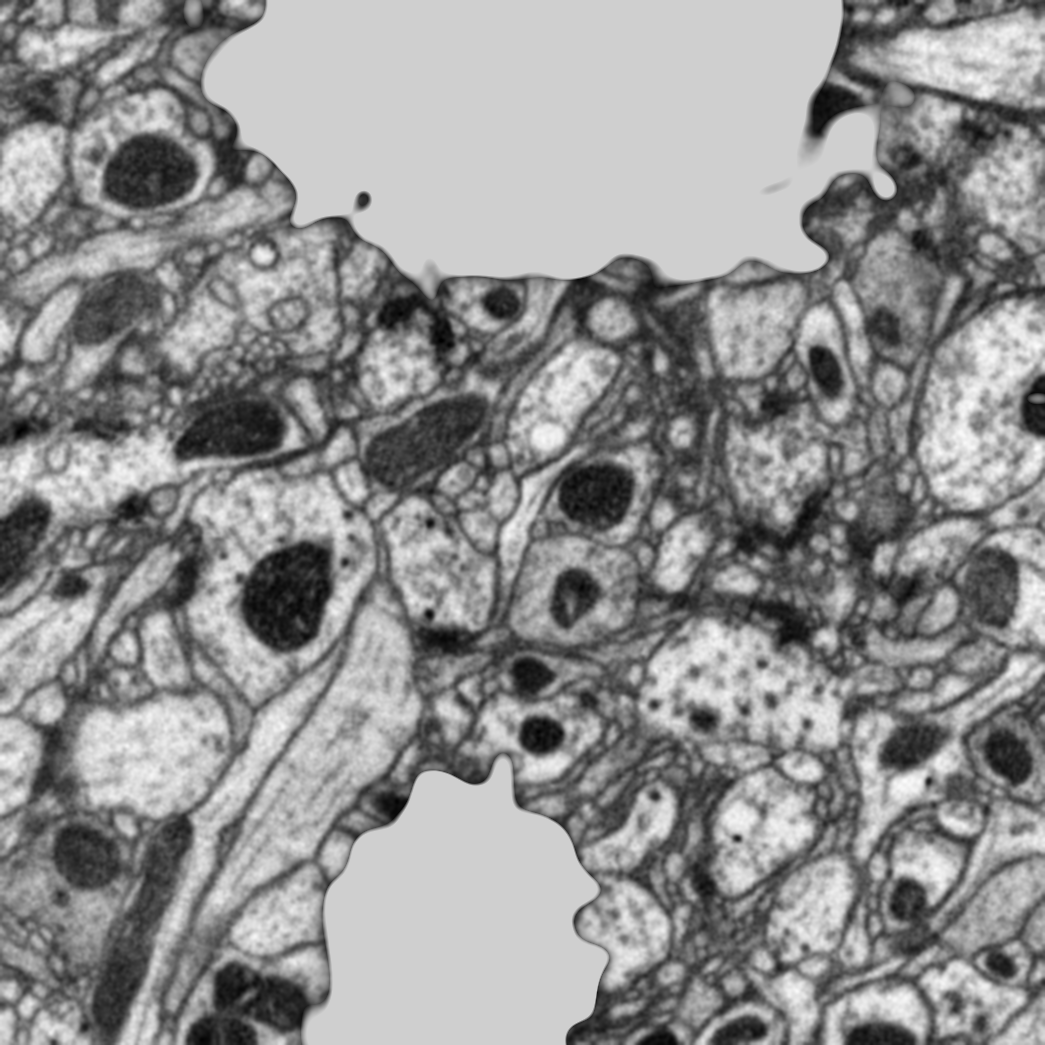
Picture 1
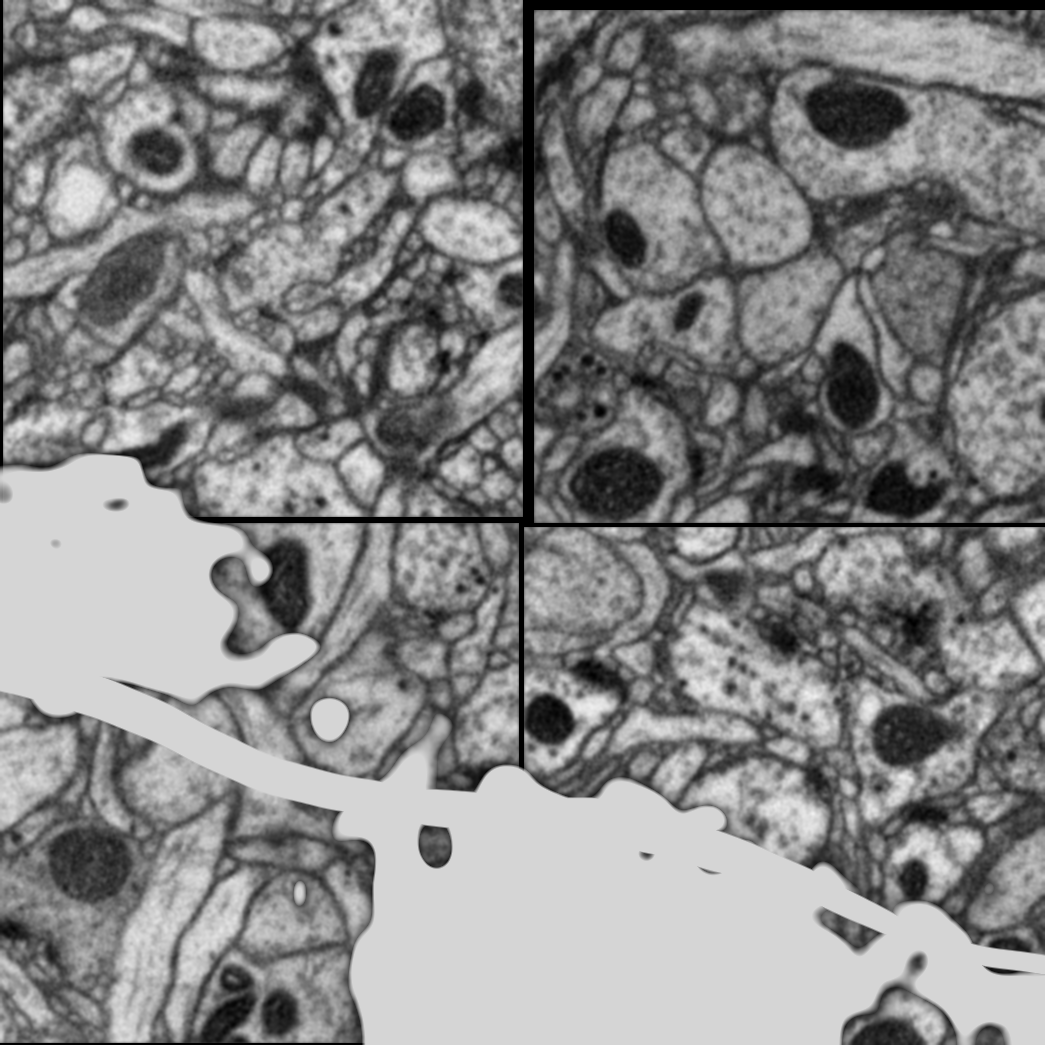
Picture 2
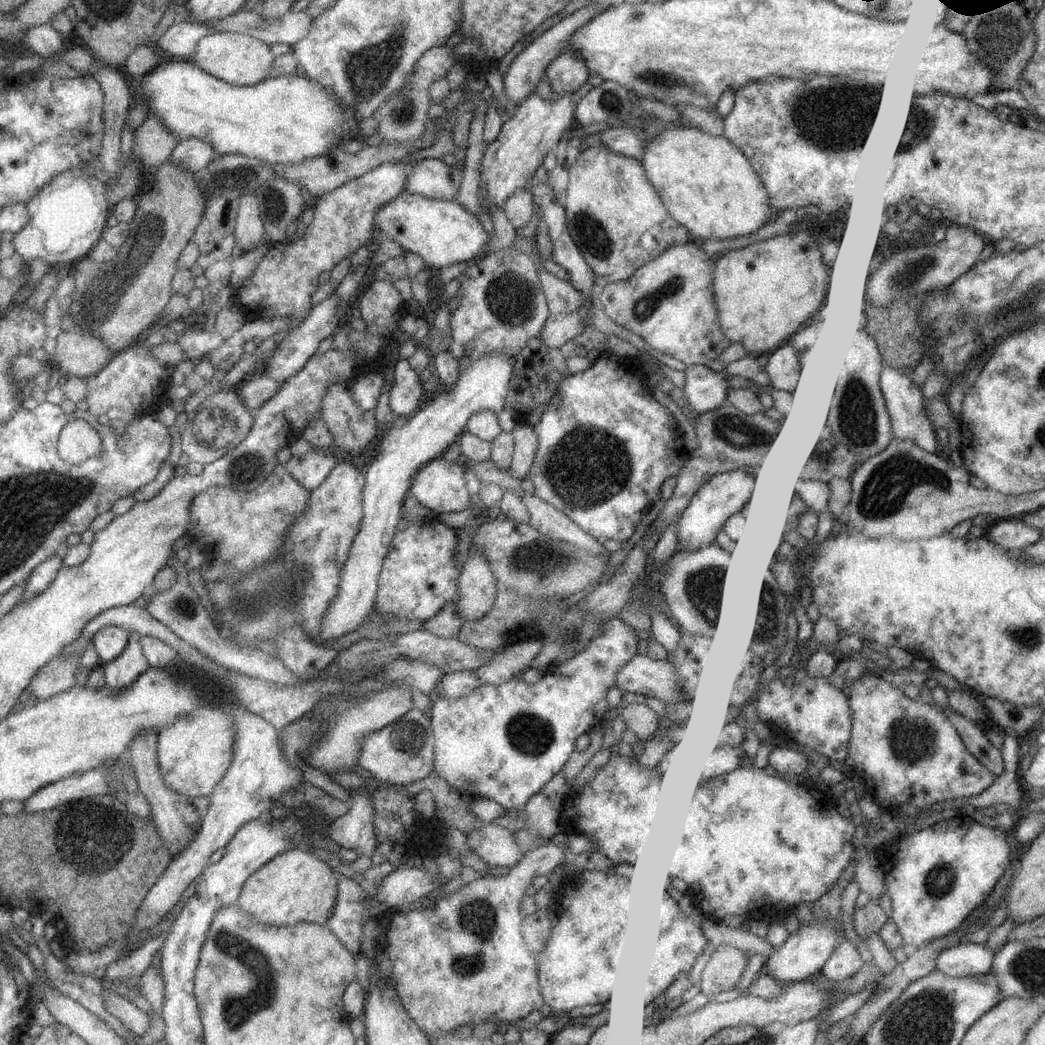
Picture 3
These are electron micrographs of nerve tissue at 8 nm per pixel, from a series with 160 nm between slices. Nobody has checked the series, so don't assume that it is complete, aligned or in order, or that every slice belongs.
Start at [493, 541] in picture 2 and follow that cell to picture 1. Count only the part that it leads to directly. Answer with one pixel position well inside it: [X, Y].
[482, 531]

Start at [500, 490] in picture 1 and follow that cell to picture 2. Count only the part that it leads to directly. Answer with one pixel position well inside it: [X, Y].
[513, 454]

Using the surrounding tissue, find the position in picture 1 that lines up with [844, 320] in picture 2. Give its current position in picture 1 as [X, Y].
[828, 328]

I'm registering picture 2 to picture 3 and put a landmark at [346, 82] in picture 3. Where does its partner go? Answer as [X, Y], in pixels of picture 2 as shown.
[368, 78]

